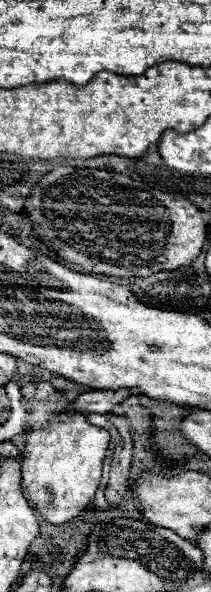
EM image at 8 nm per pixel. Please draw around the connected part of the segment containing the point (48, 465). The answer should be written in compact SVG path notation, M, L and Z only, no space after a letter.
M55 394L51 402L27 402L31 424L25 432L25 450L23 450L23 484L29 494L31 506L37 514L51 524L65 524L77 518L93 500L99 482L101 482L101 464L109 444L109 432L87 422L81 414L63 414L63 396Z

